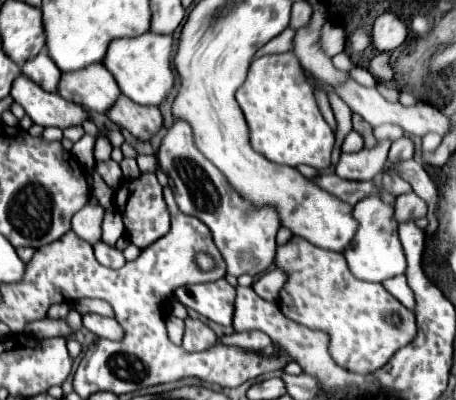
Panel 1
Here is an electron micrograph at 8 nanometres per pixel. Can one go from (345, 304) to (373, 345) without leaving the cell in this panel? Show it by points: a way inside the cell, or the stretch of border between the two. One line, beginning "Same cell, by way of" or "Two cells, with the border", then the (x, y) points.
Same cell, by way of (359, 323), (373, 341)

